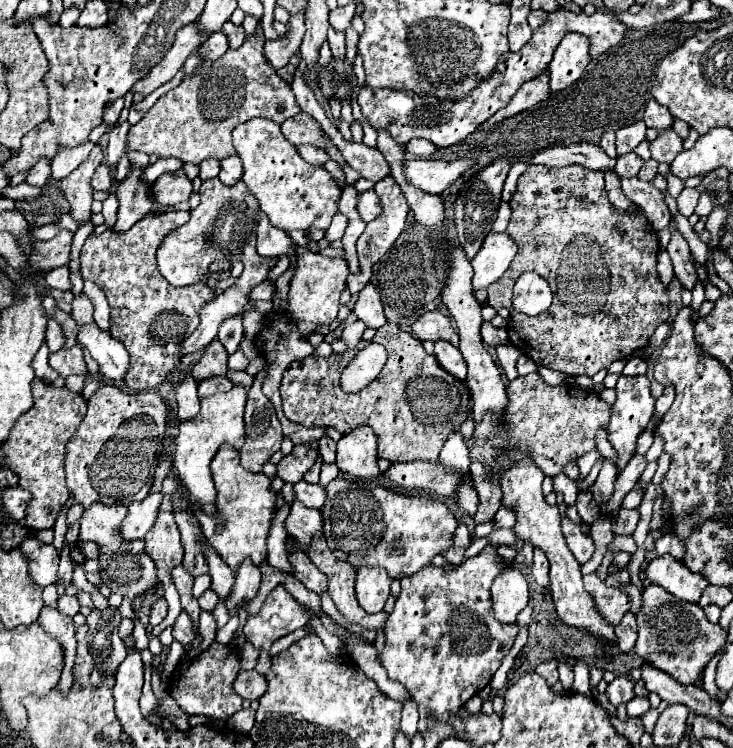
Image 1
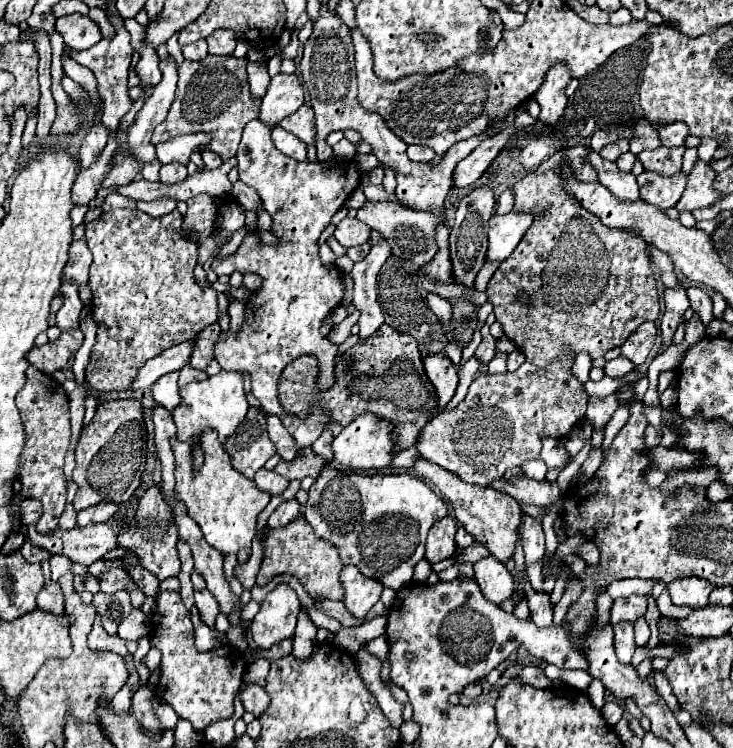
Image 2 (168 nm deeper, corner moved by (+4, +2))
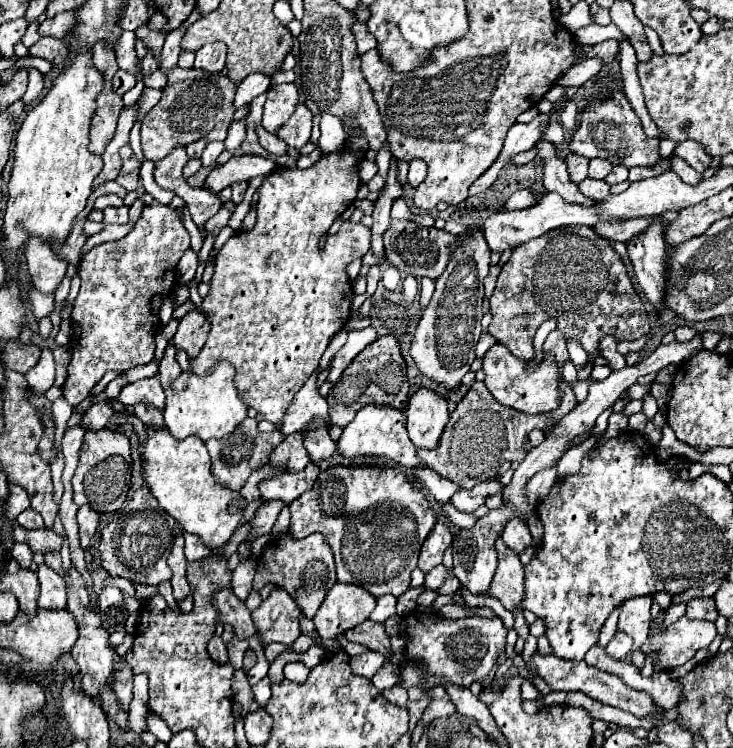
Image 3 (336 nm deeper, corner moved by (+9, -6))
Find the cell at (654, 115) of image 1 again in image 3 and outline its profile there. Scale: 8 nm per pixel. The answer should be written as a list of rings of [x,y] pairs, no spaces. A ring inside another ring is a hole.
[[[695,140],[677,142],[677,146],[673,150],[673,156],[685,158],[697,172],[705,172],[707,166],[709,166],[709,162],[711,162],[711,158],[703,150],[703,146],[699,146],[699,142],[695,142]]]

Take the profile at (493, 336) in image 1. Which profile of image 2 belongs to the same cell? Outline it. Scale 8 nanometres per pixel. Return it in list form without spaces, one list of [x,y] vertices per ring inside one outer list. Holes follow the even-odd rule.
[[[470,358],[468,362],[464,362],[464,364],[458,366],[458,380],[460,380],[460,384],[458,384],[458,390],[456,390],[454,398],[448,402],[446,410],[452,410],[458,402],[464,400],[464,396],[466,396],[466,392],[468,392],[468,386],[470,386],[470,382],[474,380],[474,374],[476,374],[478,366],[480,366],[480,364],[478,364],[478,360],[474,360],[474,358]]]

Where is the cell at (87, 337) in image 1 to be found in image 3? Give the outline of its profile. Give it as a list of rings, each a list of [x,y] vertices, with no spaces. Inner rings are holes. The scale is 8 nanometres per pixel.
[[[31,242],[31,250],[27,250],[27,268],[33,288],[43,294],[53,294],[67,274],[67,262],[39,242]]]

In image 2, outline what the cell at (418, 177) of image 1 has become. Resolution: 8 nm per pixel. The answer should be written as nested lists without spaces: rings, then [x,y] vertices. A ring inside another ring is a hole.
[[[520,110],[508,128],[494,134],[492,138],[486,138],[474,152],[470,152],[462,162],[458,162],[458,166],[454,170],[456,188],[466,188],[466,186],[474,184],[488,170],[488,166],[500,154],[500,150],[506,146],[506,142],[516,132],[520,132],[526,126],[532,126],[534,122],[536,122],[536,118],[532,118],[526,110]]]

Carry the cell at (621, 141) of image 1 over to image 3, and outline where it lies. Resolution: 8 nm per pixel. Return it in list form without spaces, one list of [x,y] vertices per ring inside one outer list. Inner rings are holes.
[[[593,158],[589,162],[589,176],[591,178],[605,178],[609,172],[611,172],[613,164],[609,160],[603,160],[603,158]]]

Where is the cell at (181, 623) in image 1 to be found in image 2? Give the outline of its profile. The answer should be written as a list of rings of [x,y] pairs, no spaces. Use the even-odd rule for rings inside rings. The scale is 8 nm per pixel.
[[[163,591],[156,596],[156,610],[150,616],[150,622],[150,646],[162,652],[156,694],[168,702],[180,718],[188,720],[196,732],[204,732],[204,728],[208,728],[212,722],[230,718],[234,714],[234,696],[246,672],[244,658],[230,646],[196,652],[190,612],[184,606],[179,592]]]

